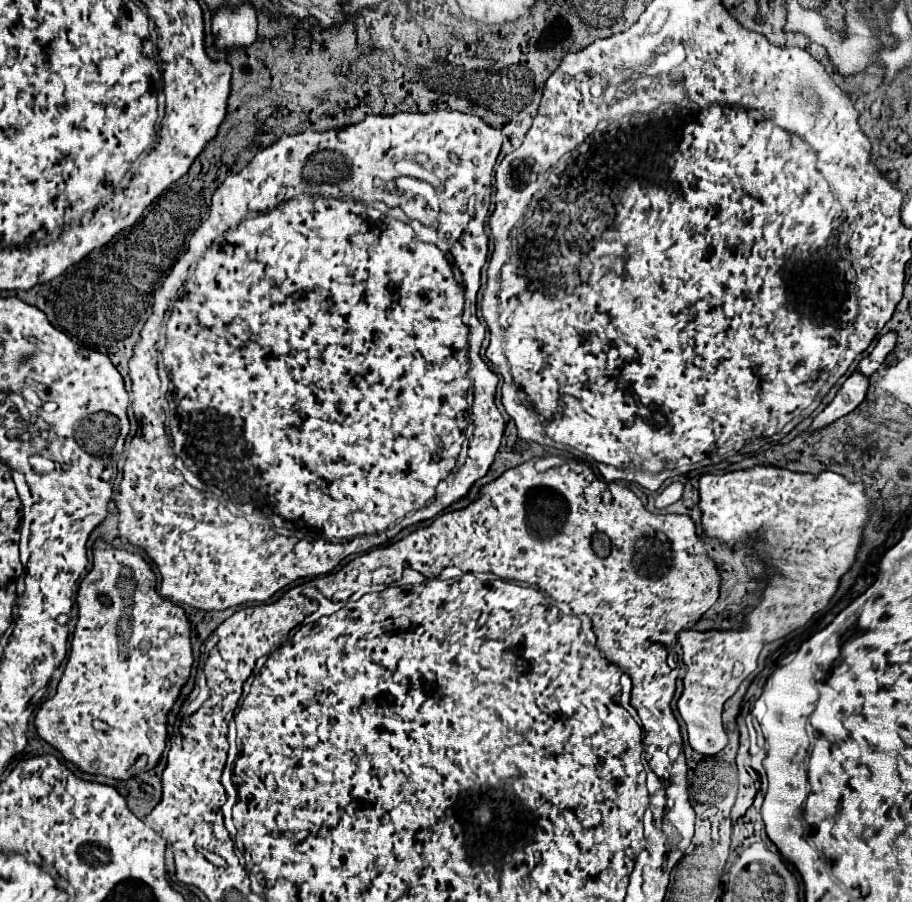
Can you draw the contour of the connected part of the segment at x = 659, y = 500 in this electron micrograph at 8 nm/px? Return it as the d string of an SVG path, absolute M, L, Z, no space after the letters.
M680 481L670 483L670 485L656 497L656 507L662 509L662 507L668 507L668 505L676 503L676 501L682 497L682 489L684 489L684 485L682 485Z

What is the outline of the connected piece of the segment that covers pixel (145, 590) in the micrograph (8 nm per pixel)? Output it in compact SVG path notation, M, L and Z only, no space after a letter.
M104 541L94 543L94 567L80 583L76 603L78 623L64 675L56 695L42 703L34 725L42 739L54 745L66 761L72 761L82 771L130 779L130 775L138 773L132 769L132 763L140 755L148 755L150 769L158 763L166 747L166 715L180 687L188 681L192 667L190 623L180 605L156 593L156 577L142 555L114 549Z

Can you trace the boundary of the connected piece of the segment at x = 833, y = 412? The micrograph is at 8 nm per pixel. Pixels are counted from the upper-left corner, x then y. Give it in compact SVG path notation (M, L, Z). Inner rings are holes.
M854 371L842 383L842 387L838 389L836 397L824 407L824 411L814 417L814 423L810 425L810 429L820 429L822 425L828 425L830 421L836 421L838 417L844 417L846 413L854 411L858 407L858 403L864 401L868 385L870 385L870 379L864 373Z

